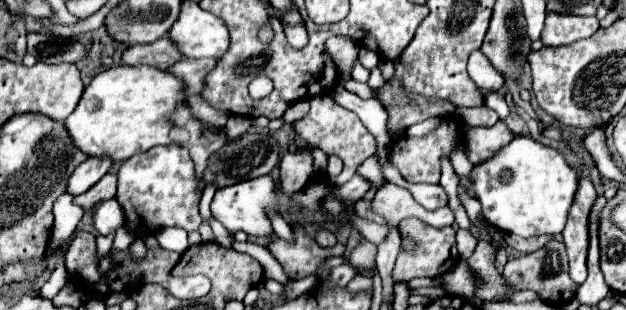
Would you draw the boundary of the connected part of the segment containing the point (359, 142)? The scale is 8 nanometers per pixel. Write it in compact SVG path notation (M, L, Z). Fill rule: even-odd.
M324 93L320 97L312 97L308 103L310 103L310 113L298 121L292 121L294 137L300 139L308 147L322 149L326 155L338 155L344 161L344 171L340 175L340 185L342 185L354 177L358 165L364 159L368 159L370 155L376 153L376 139L364 127L364 123L358 119L356 113L334 103L334 99L330 95Z

